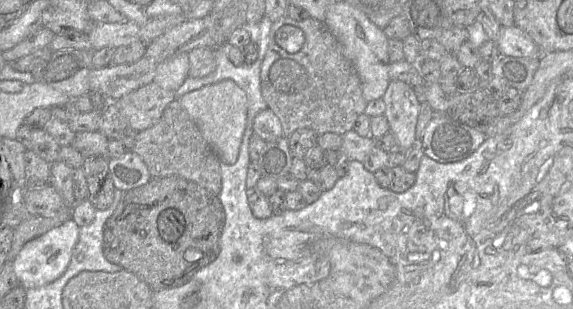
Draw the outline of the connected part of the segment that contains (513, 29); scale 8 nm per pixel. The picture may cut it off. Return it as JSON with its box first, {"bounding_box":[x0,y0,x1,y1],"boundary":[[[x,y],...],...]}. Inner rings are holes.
{"bounding_box":[495,26,541,58],"boundary":[[[502,26],[500,36],[495,42],[499,53],[512,57],[541,58],[537,44],[517,26]]]}

